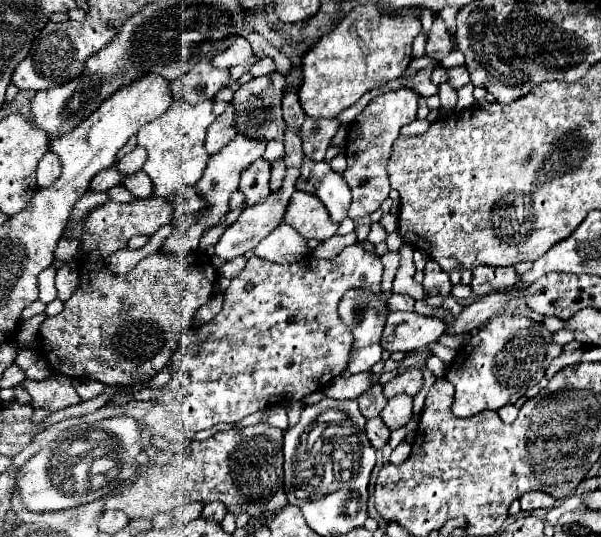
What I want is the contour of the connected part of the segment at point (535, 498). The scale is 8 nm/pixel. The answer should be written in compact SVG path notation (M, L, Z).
M529 491L529 493L525 493L519 501L521 501L521 509L523 509L525 513L529 513L529 511L533 511L533 509L541 509L541 507L551 509L551 507L555 505L555 499L553 499L551 495L539 493L539 491Z

